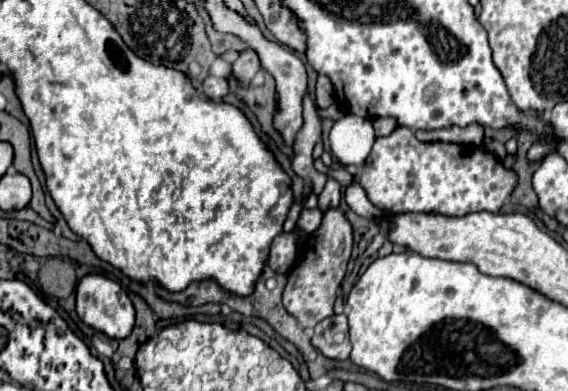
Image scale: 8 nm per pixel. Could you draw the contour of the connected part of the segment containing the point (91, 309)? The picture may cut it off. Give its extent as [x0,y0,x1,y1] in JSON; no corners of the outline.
[76,275,134,339]

